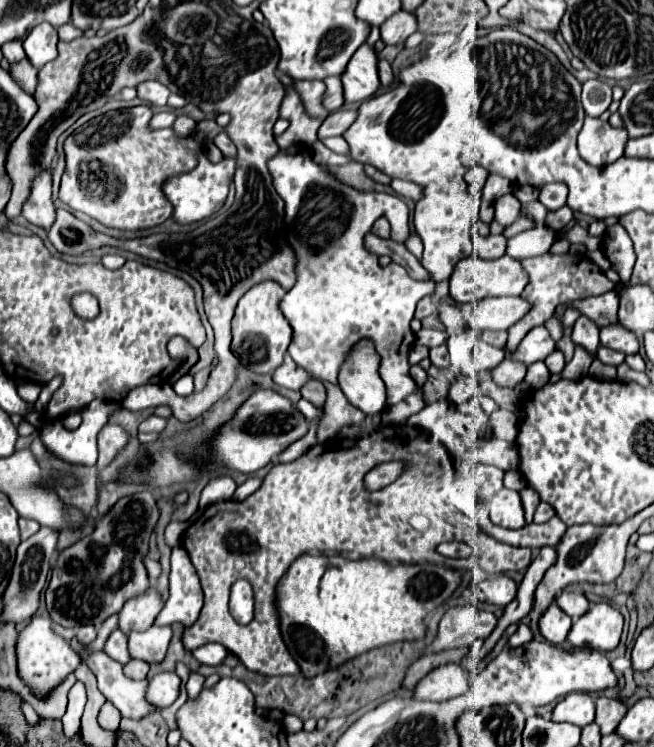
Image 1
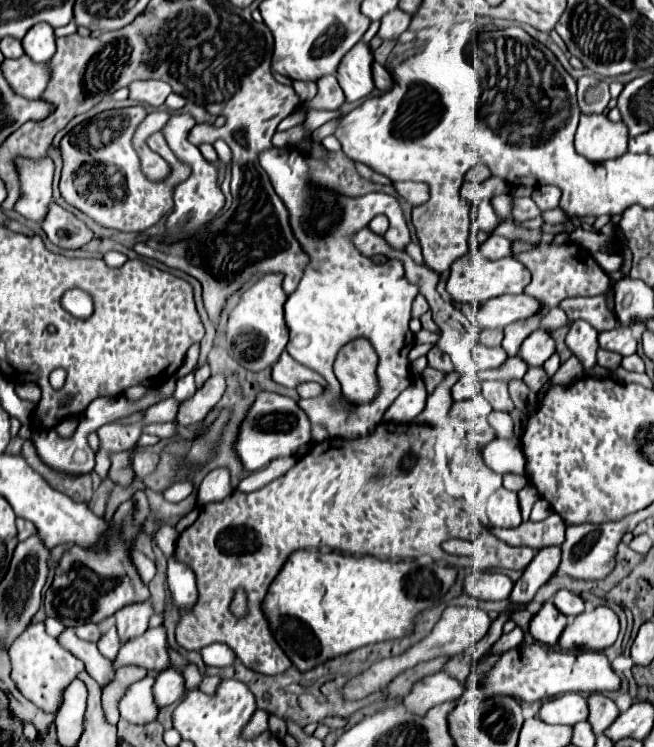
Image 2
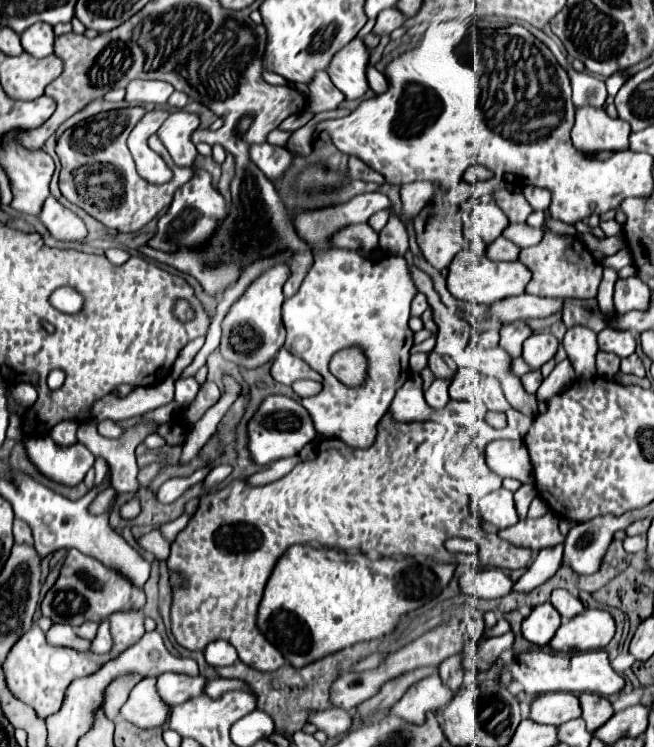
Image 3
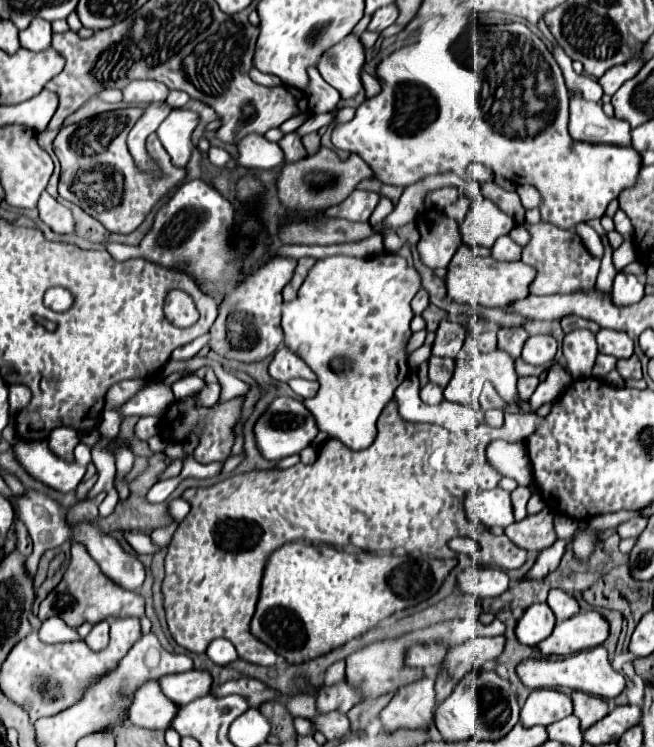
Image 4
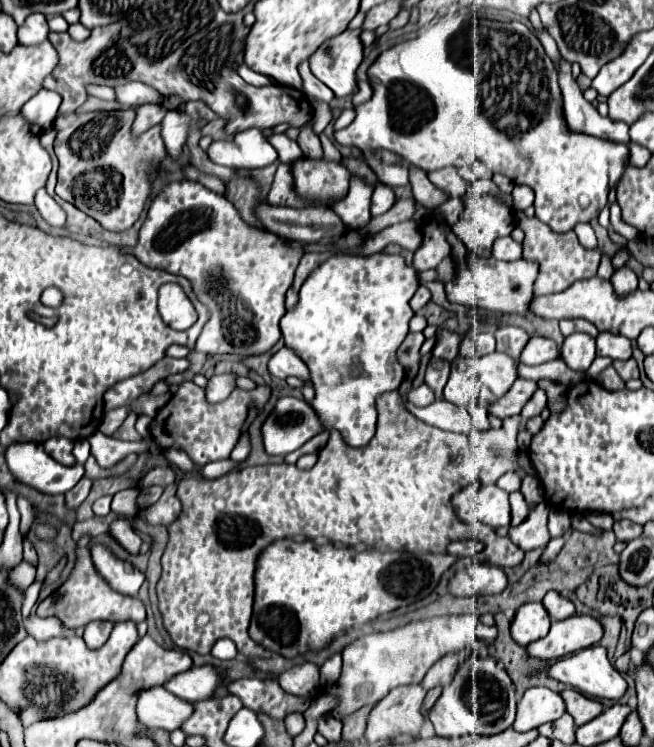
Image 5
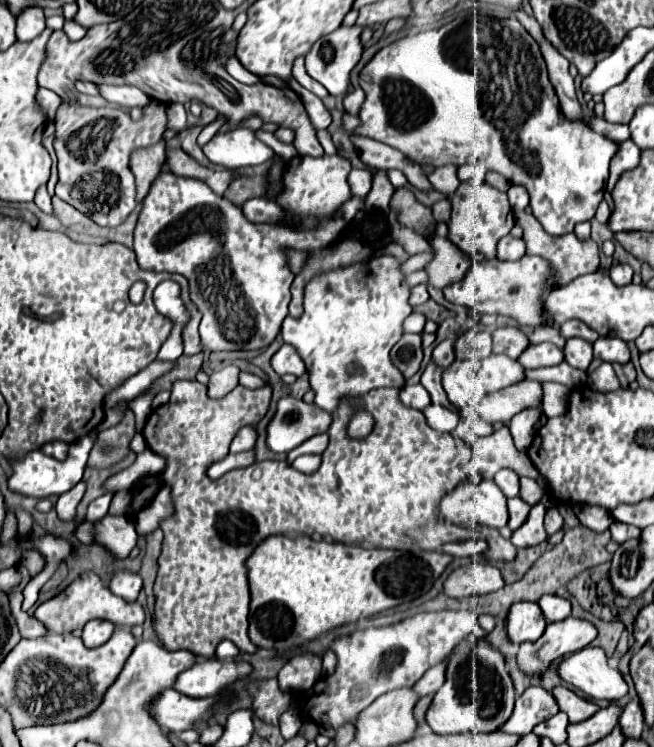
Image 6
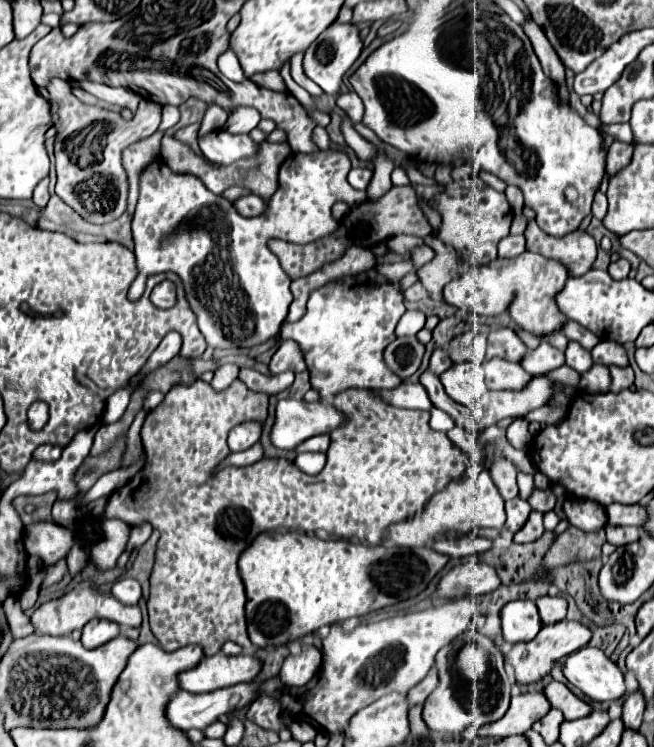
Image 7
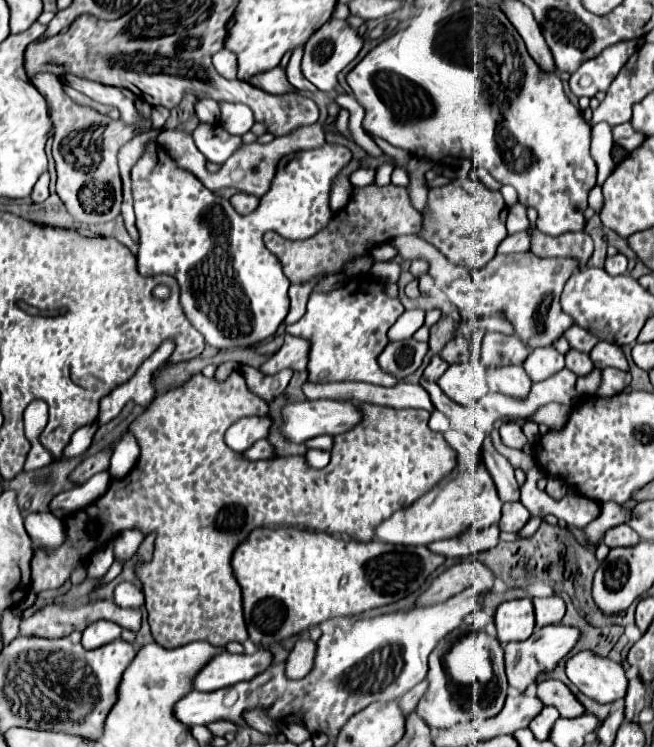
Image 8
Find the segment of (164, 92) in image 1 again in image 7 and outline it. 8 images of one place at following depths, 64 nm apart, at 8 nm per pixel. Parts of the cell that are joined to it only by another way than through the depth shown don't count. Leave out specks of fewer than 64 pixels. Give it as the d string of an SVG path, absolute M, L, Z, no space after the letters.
M78 82L78 86L82 90L86 90L88 94L96 96L98 100L104 100L108 104L116 104L120 108L128 108L128 110L136 110L138 102L142 100L140 94L132 92L132 90L126 90L126 88L112 88L112 86L104 86L104 84L94 84L94 82Z

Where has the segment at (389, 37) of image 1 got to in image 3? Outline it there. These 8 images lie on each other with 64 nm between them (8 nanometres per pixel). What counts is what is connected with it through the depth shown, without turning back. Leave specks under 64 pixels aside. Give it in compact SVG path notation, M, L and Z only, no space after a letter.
M388 8L388 10L378 14L372 32L378 34L378 36L384 36L384 34L390 34L394 28L398 28L402 24L404 24L402 12L398 12L398 8Z

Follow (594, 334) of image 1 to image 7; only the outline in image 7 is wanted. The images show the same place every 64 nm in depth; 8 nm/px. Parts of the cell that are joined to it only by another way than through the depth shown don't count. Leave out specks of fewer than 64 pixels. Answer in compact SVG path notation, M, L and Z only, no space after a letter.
M570 342L566 348L566 364L578 374L584 374L592 368L592 356L588 350L576 346L576 342Z

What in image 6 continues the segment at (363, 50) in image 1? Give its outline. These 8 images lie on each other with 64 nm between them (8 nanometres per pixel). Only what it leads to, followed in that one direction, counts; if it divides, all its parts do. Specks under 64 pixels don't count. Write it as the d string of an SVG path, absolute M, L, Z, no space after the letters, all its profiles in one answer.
M338 26L334 32L316 40L316 44L306 54L306 72L320 82L332 96L344 96L350 86L350 72L358 64L362 56L362 42L360 42L360 26Z

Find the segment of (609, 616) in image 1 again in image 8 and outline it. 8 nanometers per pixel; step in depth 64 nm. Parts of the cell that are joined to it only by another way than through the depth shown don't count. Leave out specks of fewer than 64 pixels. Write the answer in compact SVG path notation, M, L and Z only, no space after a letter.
M552 624L552 626L544 626L544 628L536 628L534 634L524 640L524 642L508 642L504 646L504 654L506 654L506 676L508 676L508 684L520 692L524 692L528 686L532 686L536 682L536 678L542 672L552 672L556 668L556 664L576 646L576 640L580 638L580 632L572 626L562 626L562 624Z

